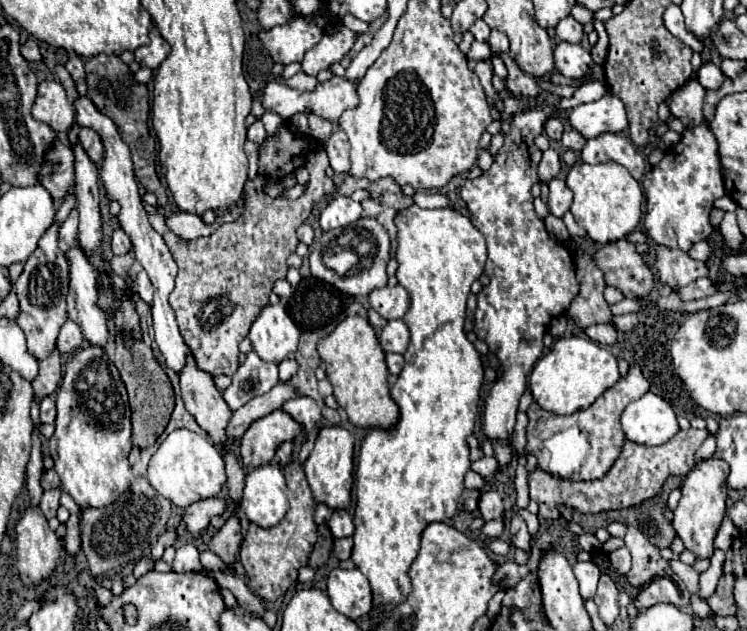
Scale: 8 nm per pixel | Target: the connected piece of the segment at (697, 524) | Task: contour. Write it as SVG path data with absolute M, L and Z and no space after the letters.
M708 459L698 463L682 483L682 497L674 509L672 527L682 539L684 547L696 555L696 559L710 559L714 553L714 537L726 513L726 477L730 467L722 459Z

